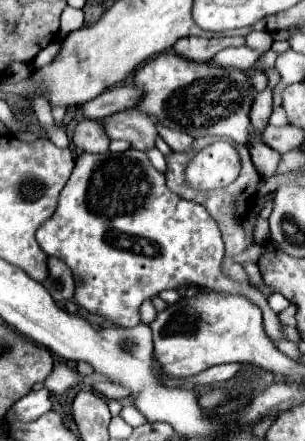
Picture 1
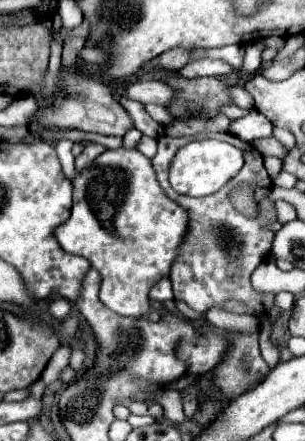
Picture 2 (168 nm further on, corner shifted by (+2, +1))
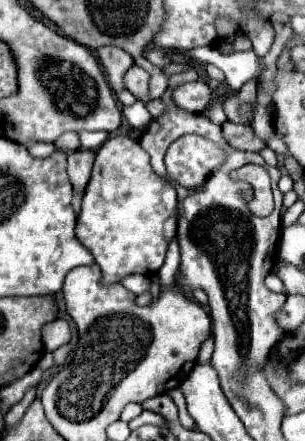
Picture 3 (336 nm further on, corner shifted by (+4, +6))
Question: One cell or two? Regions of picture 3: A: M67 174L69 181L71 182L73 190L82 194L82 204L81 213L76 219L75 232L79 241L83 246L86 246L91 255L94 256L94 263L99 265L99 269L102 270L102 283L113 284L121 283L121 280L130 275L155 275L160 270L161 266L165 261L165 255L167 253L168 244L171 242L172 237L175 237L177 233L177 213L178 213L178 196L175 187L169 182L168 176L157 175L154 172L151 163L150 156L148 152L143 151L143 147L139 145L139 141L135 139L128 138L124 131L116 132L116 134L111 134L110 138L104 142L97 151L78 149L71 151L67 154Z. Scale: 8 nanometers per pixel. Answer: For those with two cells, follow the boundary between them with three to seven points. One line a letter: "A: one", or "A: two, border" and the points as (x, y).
A: two, border (96, 151), (90, 178), (82, 195)

